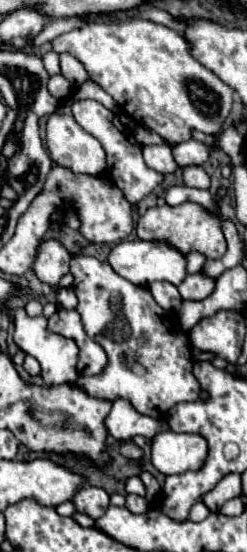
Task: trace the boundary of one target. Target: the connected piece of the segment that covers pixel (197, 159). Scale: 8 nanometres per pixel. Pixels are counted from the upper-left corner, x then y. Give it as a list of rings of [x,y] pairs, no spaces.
[[[184,141],[184,143],[178,143],[172,147],[172,153],[174,153],[174,159],[180,167],[186,167],[186,165],[204,165],[204,161],[208,161],[208,155],[210,155],[210,147],[200,143],[200,141]]]

